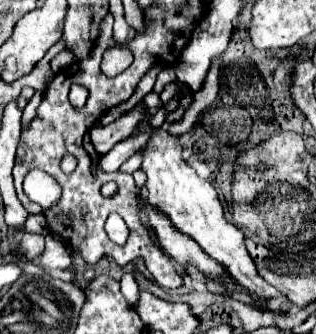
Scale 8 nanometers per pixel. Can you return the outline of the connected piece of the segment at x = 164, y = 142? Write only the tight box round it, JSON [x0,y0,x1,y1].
[141,128,291,312]

